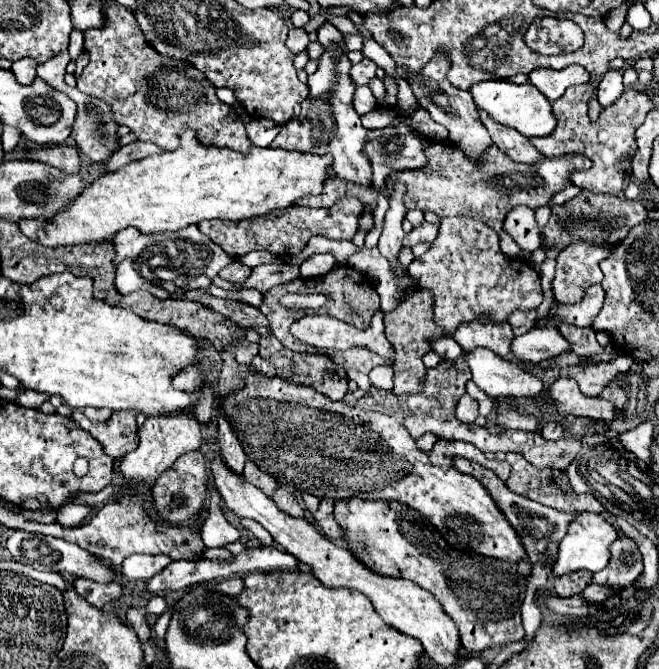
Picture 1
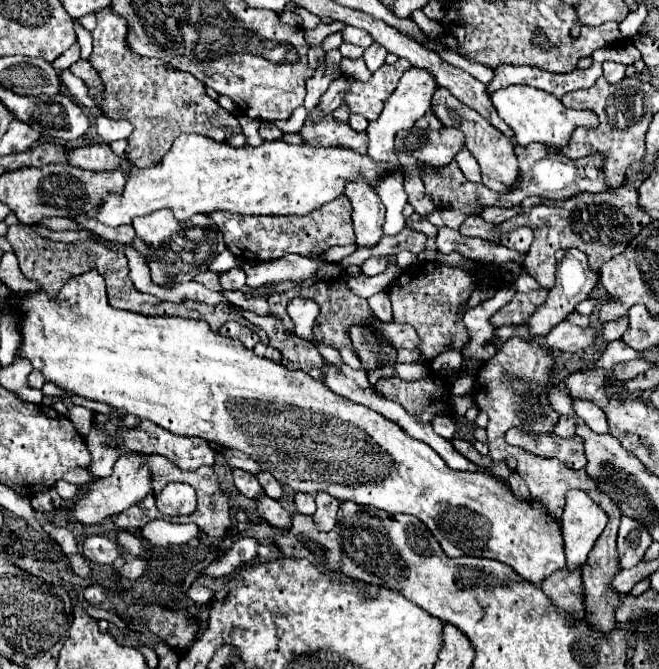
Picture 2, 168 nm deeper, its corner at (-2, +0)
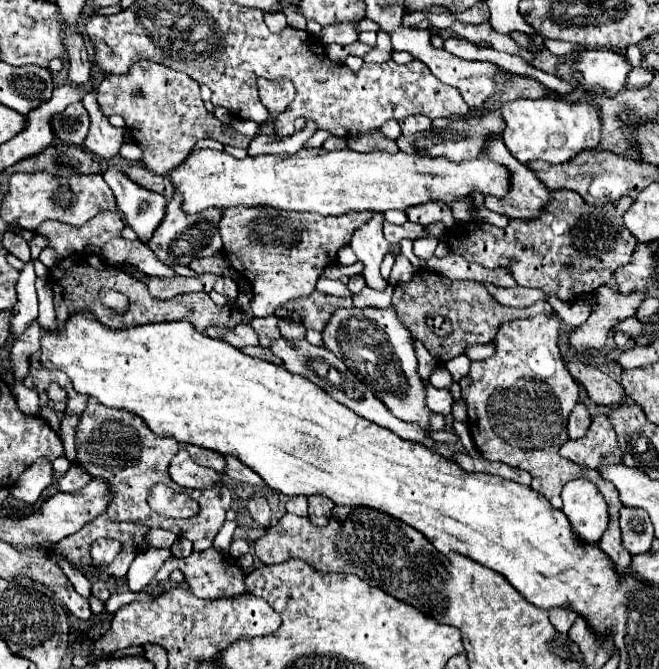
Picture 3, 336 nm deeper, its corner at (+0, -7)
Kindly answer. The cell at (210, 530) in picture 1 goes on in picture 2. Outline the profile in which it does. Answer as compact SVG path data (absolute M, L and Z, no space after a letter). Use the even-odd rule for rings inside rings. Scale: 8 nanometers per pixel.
M155 518L141 528L141 538L153 548L167 548L171 544L183 544L197 536L199 532L195 524L173 524L165 518Z

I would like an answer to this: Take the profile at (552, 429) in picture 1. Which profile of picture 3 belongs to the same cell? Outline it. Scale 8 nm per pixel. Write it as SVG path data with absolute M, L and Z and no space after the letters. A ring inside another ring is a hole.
M577 405L571 415L569 415L569 423L567 423L567 435L569 439L581 439L591 423L591 415L587 411L585 405Z

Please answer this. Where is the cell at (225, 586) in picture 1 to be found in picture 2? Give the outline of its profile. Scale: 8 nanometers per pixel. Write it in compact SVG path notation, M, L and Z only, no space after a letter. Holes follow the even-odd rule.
M193 582L189 588L187 588L187 598L191 598L193 602L197 604L207 604L211 600L211 590L207 590L205 586Z

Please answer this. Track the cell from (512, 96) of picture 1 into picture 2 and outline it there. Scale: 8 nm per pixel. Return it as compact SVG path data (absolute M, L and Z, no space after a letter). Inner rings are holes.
M507 86L507 88L491 94L491 100L493 100L499 116L513 130L517 146L541 142L541 144L549 144L555 148L565 148L569 144L571 132L575 128L597 128L599 126L595 112L565 108L561 104L561 100L555 98L553 94L547 94L547 92L531 88L531 86Z

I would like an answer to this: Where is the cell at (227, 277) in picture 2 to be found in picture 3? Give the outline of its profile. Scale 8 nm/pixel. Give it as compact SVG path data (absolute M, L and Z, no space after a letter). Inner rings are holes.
M219 277L215 283L215 291L229 299L237 299L237 295L239 295L239 287L231 277Z

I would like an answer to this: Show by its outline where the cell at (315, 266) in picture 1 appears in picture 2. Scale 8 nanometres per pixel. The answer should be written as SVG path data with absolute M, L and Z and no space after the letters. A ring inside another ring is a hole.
M353 244L353 246L335 246L335 248L327 250L321 258L323 258L323 260L327 260L327 262L339 262L339 260L343 260L345 256L353 254L355 250L357 250L357 246L355 246L355 244Z

